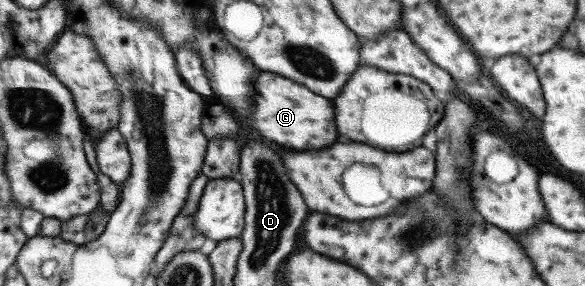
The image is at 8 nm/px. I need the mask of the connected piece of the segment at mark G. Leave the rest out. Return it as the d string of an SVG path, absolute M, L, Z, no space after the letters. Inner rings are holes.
M262 71L254 85L255 104L250 118L265 139L275 140L277 144L295 150L321 150L337 142L339 132L335 124L334 99L321 96L306 85L274 72Z

